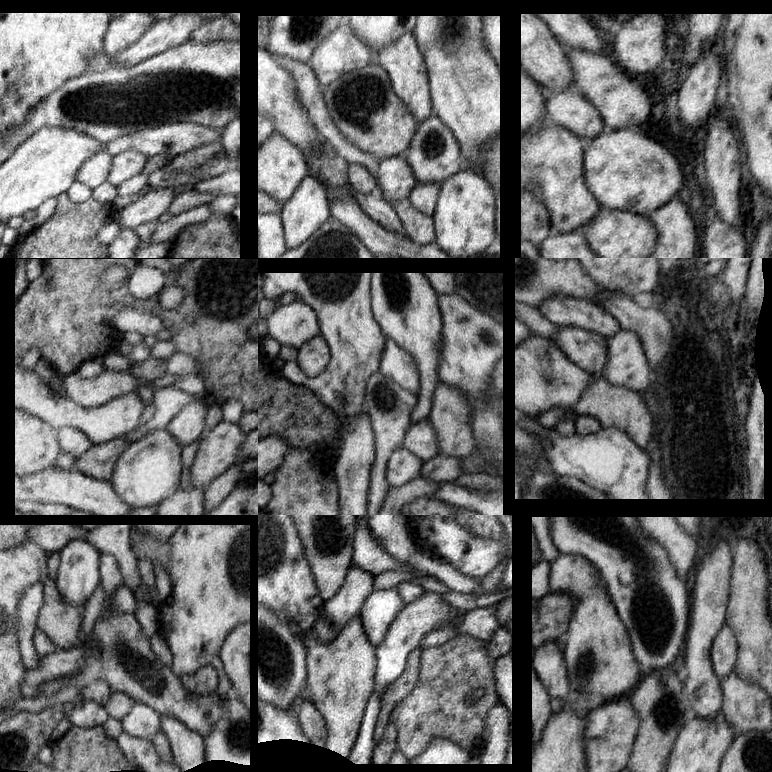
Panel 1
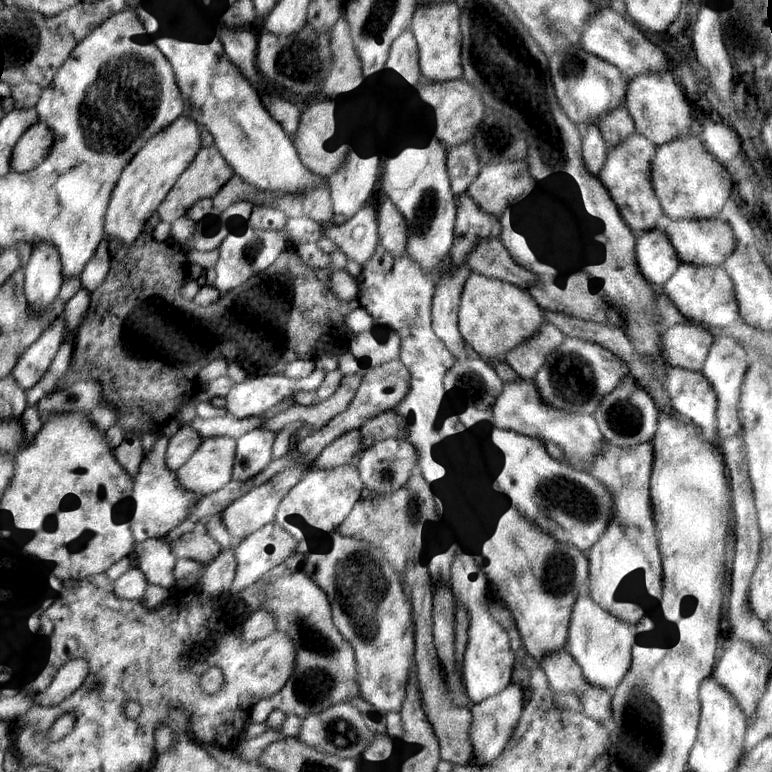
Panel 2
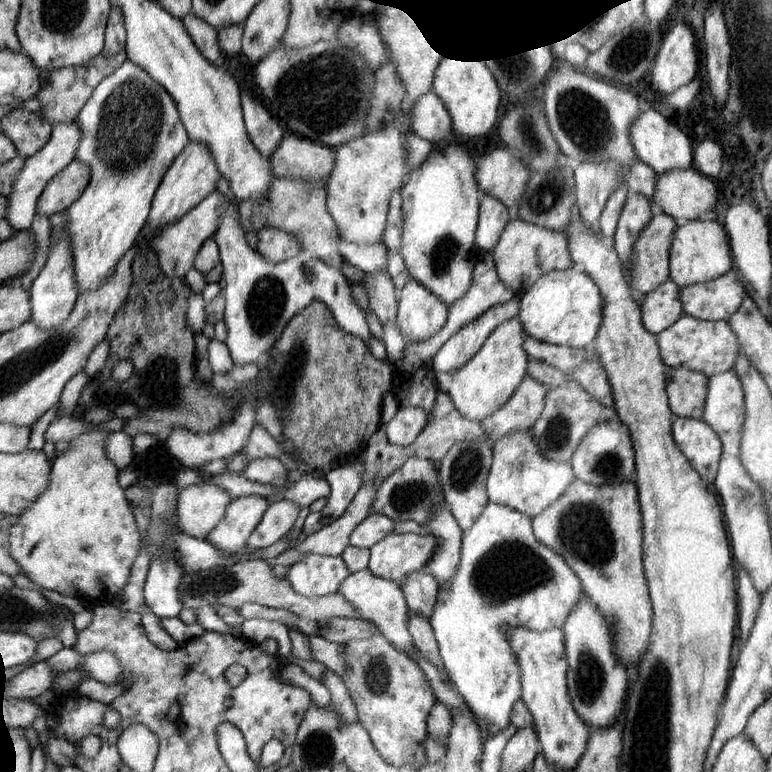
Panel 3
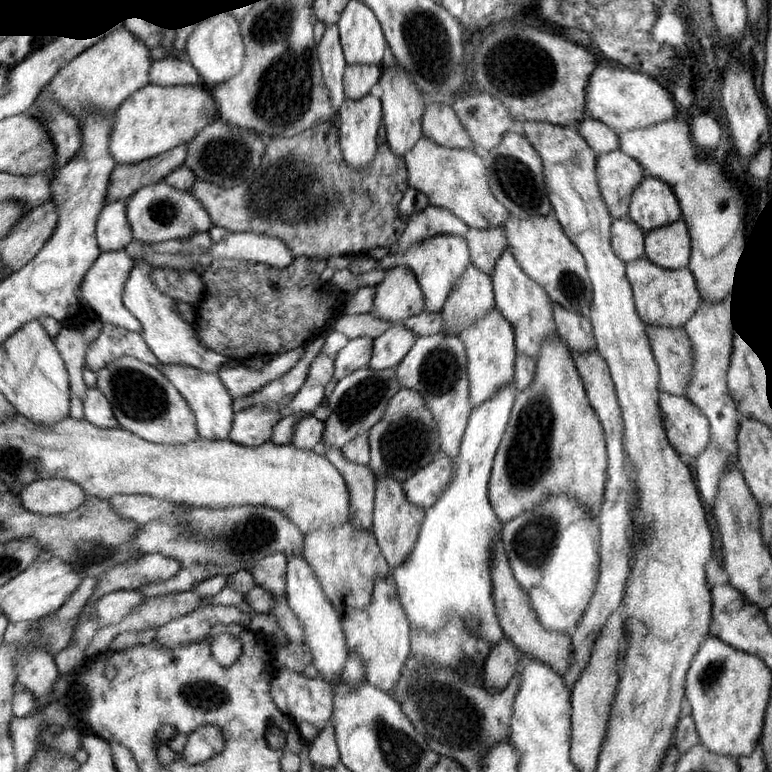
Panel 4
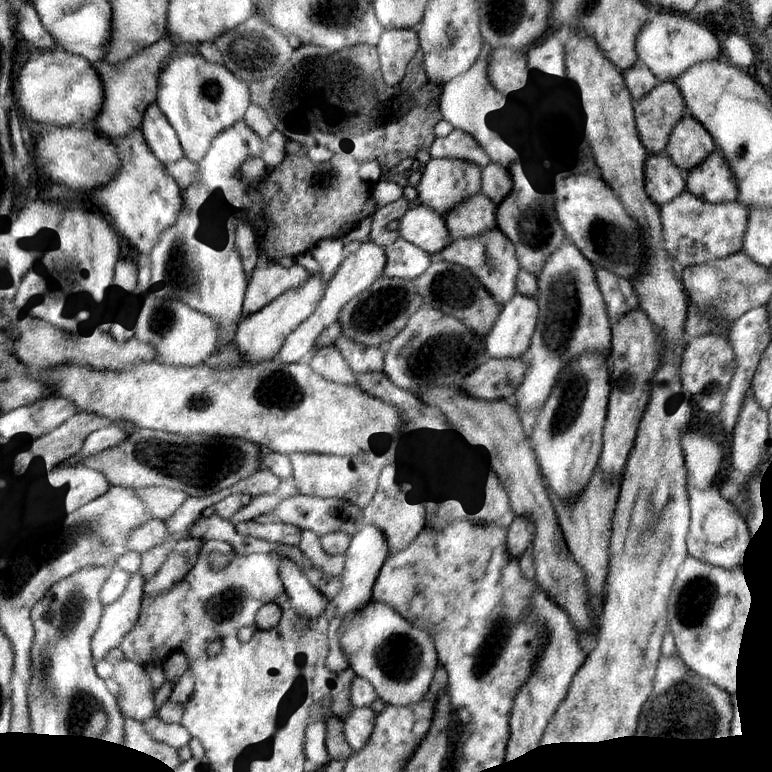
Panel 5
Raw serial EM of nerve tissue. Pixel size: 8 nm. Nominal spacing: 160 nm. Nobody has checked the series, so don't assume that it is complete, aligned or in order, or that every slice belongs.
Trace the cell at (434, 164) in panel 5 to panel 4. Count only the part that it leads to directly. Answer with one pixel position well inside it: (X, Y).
(441, 260)

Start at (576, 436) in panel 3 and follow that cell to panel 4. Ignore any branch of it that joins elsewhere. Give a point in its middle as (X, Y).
(529, 307)

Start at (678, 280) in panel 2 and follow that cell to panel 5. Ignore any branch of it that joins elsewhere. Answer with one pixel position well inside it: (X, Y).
(695, 231)

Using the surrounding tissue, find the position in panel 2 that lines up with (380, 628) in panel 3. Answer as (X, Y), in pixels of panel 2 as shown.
(386, 550)

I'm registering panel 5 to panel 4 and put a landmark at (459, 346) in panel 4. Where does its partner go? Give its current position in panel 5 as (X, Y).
(462, 277)

